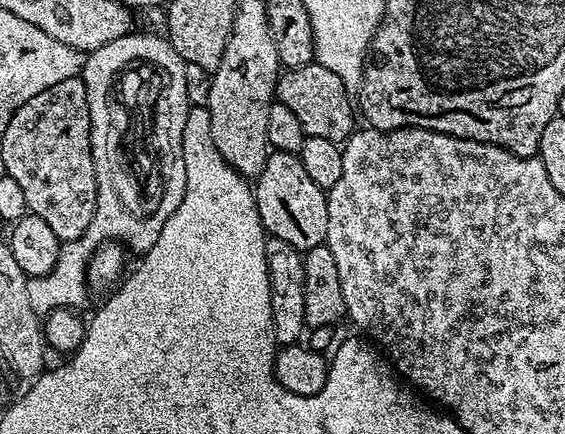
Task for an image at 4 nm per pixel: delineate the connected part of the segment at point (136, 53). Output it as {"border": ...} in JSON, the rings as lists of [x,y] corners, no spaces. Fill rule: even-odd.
{"border":[[[133,31],[125,35],[122,39],[114,39],[114,43],[106,43],[108,47],[108,85],[100,85],[100,129],[96,129],[96,153],[94,154],[94,171],[96,172],[96,206],[94,207],[94,215],[90,219],[90,227],[86,227],[86,231],[78,239],[73,241],[65,241],[61,244],[58,251],[58,259],[54,263],[54,267],[46,275],[41,277],[28,278],[28,290],[30,291],[30,307],[34,307],[34,311],[41,315],[53,313],[56,309],[79,310],[80,304],[84,301],[84,296],[90,292],[88,284],[88,265],[91,263],[93,255],[101,245],[105,243],[123,243],[129,250],[130,248],[136,252],[136,255],[143,255],[150,251],[150,247],[154,247],[154,243],[158,239],[158,235],[162,235],[162,227],[166,227],[166,219],[170,219],[170,215],[174,215],[174,211],[178,211],[178,203],[182,203],[182,195],[186,191],[186,177],[188,176],[188,163],[186,160],[186,126],[188,123],[188,112],[190,106],[186,99],[186,75],[184,74],[184,61],[174,51],[174,47],[168,42],[167,36],[152,37],[148,41],[148,37],[139,31]],[[165,73],[168,76],[168,87],[165,79],[159,75]],[[164,101],[168,104],[168,121],[162,121],[162,107]]]}

